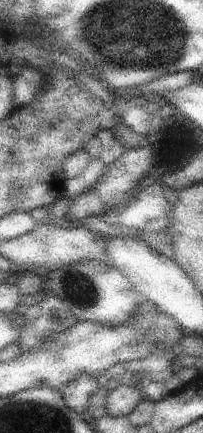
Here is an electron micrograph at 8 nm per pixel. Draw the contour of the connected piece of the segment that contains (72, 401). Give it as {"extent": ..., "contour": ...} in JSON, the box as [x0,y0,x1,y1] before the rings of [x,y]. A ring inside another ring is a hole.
{"extent":[58,373,99,416],"contour":[[[82,373],[66,382],[66,384],[62,384],[58,389],[72,410],[75,410],[81,416],[86,416],[82,412],[87,410],[91,396],[99,387],[98,385],[97,376]]]}

